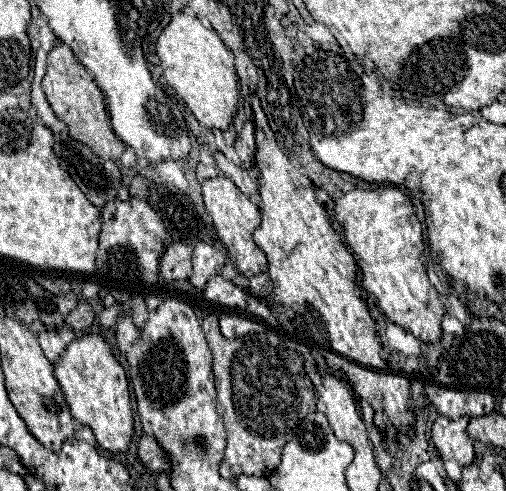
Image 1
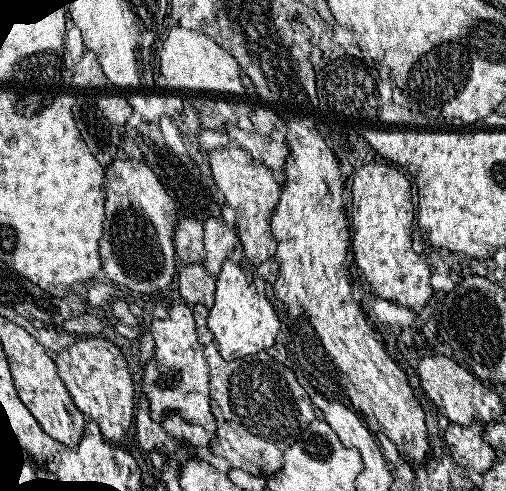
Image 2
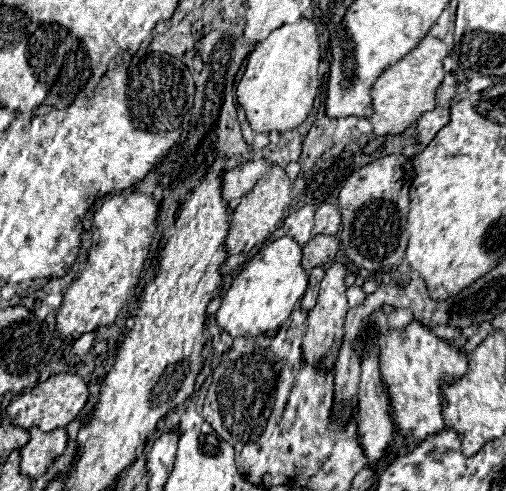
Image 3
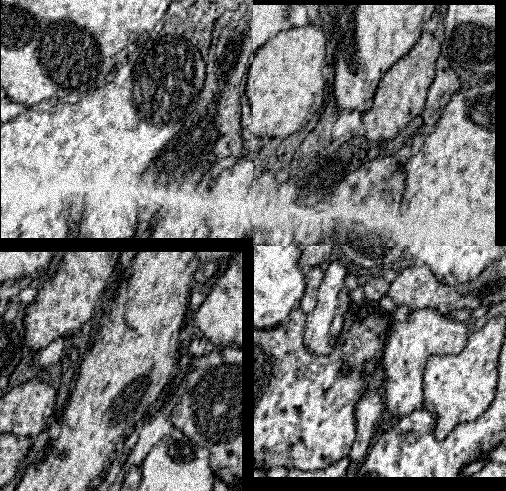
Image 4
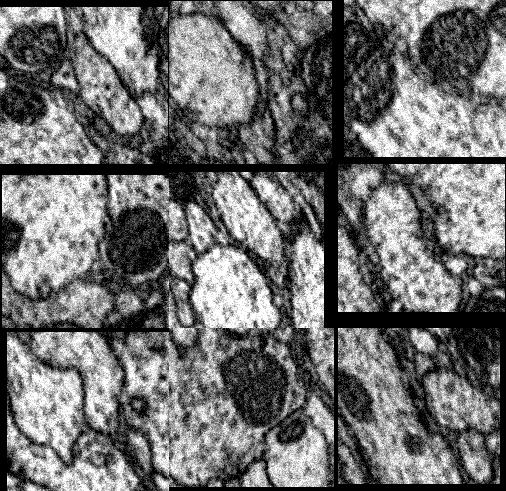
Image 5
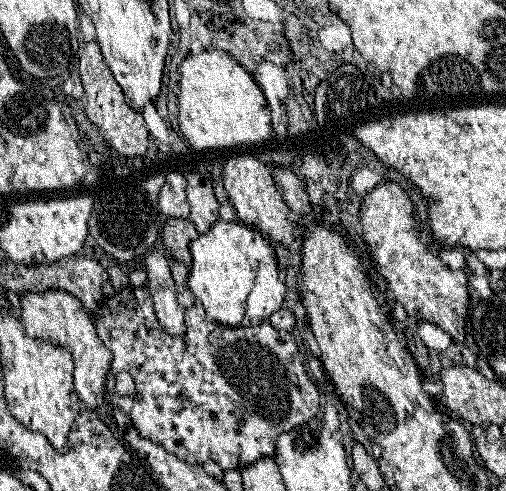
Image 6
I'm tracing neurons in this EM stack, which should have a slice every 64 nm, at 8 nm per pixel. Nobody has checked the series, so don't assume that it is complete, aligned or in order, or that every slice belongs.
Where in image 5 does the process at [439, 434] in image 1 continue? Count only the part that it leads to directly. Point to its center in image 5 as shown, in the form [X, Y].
[479, 463]

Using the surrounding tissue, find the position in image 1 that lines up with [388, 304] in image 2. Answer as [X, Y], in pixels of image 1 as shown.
[404, 335]

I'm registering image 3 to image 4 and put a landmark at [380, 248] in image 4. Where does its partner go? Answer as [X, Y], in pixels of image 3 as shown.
[381, 250]

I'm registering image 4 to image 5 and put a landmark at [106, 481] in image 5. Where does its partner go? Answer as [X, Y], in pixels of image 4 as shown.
[403, 454]

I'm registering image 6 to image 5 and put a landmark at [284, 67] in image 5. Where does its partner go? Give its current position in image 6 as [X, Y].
[297, 104]

